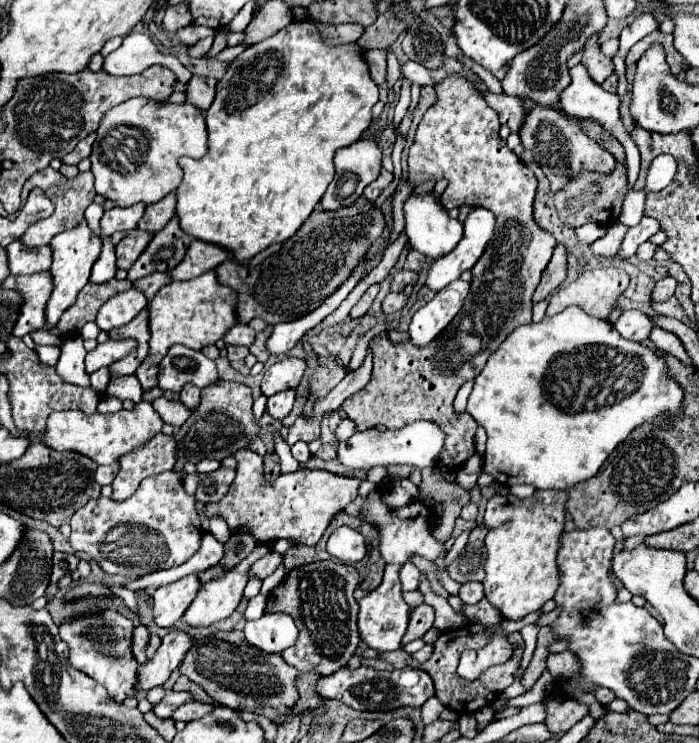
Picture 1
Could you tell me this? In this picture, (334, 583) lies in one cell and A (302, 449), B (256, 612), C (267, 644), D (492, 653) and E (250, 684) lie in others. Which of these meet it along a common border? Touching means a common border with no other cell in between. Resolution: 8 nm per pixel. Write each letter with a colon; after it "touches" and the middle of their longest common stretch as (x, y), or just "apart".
A: apart
B: touches (266, 604)
C: touches (295, 624)
D: apart
E: touches (289, 664)

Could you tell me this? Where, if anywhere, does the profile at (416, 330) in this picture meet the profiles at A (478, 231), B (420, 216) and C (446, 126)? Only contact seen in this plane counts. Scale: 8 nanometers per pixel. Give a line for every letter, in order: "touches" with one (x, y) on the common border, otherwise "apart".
A: touches (448, 284)
B: apart
C: touches (446, 326)

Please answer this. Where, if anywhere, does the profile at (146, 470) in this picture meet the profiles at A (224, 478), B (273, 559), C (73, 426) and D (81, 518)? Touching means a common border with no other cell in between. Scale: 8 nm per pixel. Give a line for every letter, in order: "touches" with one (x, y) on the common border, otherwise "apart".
A: apart
B: apart
C: touches (140, 446)
D: touches (139, 485)

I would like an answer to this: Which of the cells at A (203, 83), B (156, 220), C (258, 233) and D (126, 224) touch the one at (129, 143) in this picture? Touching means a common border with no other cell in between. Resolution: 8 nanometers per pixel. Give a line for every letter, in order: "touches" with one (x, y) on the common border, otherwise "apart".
A: touches (195, 106)
B: touches (161, 199)
C: touches (193, 157)
D: touches (133, 204)

